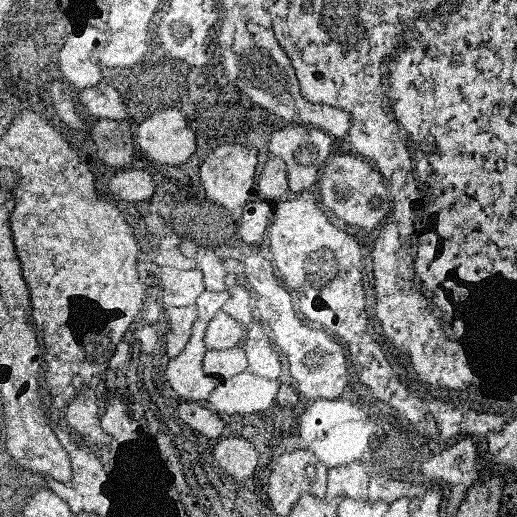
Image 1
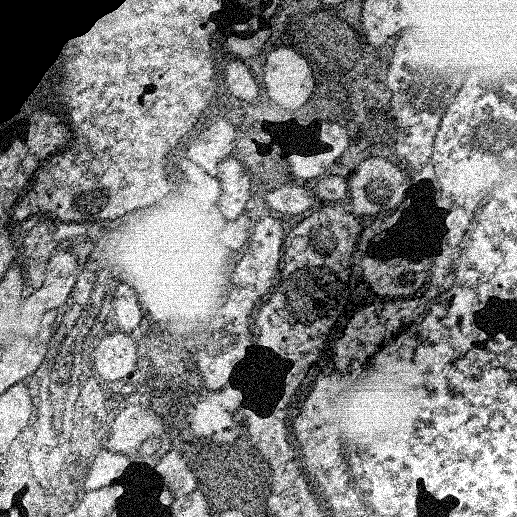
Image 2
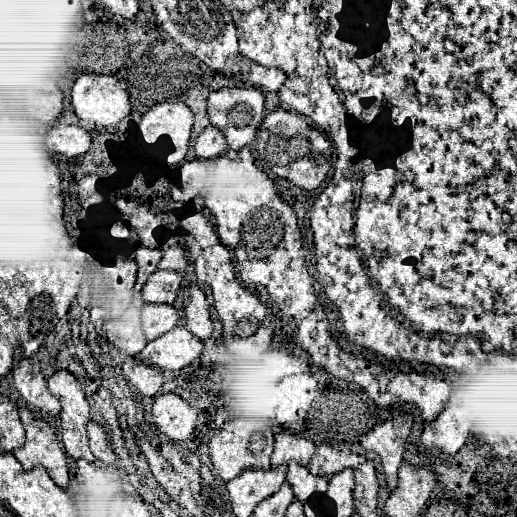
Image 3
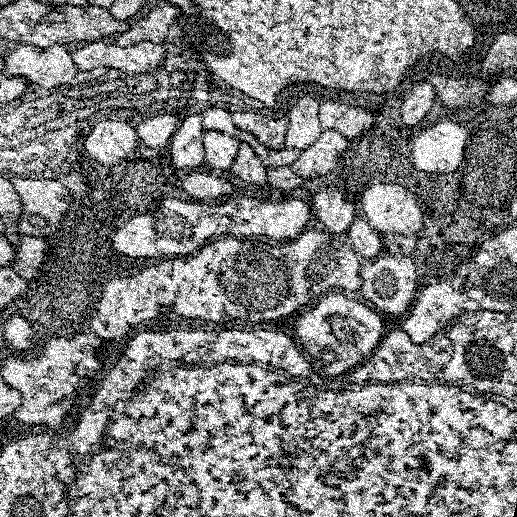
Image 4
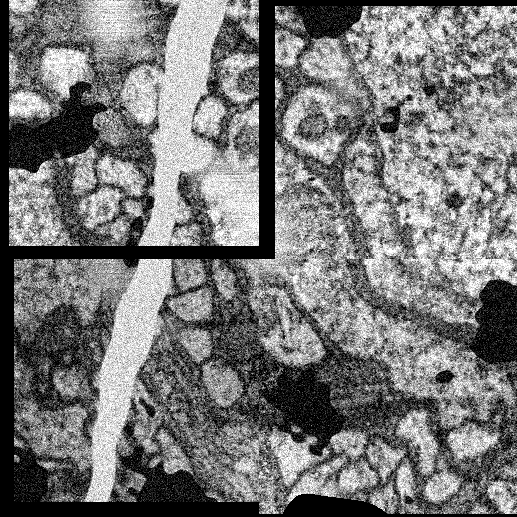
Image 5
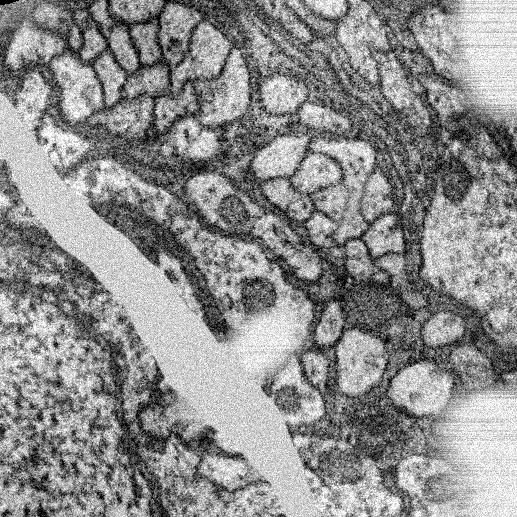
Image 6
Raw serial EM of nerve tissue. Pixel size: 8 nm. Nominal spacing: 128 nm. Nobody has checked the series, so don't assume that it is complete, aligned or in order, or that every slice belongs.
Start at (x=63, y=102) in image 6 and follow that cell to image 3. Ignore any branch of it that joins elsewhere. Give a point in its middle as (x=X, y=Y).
(x=367, y=483)

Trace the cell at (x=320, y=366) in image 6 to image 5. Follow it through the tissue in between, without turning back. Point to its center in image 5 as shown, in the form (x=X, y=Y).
(x=210, y=113)

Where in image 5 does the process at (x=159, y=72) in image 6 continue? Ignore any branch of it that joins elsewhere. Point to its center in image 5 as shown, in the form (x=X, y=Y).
(x=353, y=477)

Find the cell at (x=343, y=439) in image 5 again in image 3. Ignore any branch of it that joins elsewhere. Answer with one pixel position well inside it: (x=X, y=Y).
(x=289, y=447)

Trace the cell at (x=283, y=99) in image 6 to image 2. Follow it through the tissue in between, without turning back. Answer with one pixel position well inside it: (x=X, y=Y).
(x=117, y=355)

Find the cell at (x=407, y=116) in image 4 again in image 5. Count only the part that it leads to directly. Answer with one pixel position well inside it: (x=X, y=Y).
(x=25, y=104)

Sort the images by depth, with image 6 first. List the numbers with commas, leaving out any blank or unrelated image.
6, 1, 3, 2, 4, 5

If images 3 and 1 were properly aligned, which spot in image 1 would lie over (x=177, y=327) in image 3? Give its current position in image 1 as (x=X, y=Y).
(x=229, y=371)

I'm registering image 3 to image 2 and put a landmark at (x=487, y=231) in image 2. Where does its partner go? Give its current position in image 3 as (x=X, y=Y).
(x=335, y=69)

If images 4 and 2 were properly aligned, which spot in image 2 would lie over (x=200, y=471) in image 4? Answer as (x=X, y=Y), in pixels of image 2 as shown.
(x=436, y=440)

